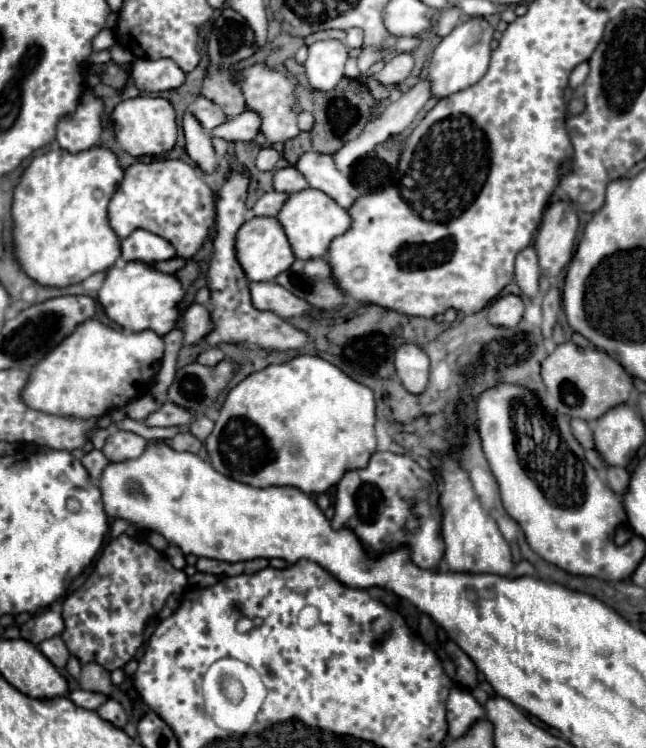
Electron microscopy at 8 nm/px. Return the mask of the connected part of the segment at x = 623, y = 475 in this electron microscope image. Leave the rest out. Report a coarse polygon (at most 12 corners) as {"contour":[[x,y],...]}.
{"contour":[[608,467],[606,481],[618,495],[628,491],[630,475],[622,467]]}

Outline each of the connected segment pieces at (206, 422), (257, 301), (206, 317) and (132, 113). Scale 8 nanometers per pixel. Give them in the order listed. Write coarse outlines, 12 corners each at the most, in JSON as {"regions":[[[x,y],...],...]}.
{"regions":[[[206,415],[190,423],[190,431],[204,441],[214,423]],[[274,281],[252,283],[256,309],[282,319],[312,311],[302,297]],[[192,303],[180,321],[184,341],[200,343],[212,321],[204,305]],[[140,95],[110,113],[118,145],[134,157],[168,153],[176,113]]]}

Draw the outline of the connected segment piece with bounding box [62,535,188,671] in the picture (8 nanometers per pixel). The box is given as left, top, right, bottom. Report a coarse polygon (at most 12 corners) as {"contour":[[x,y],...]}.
{"contour":[[128,535],[62,605],[80,663],[124,667],[184,571]]}

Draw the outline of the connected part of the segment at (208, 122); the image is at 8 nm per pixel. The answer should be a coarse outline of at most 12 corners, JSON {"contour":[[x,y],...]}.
{"contour":[[204,95],[194,99],[192,115],[204,129],[226,121],[224,111]]}

